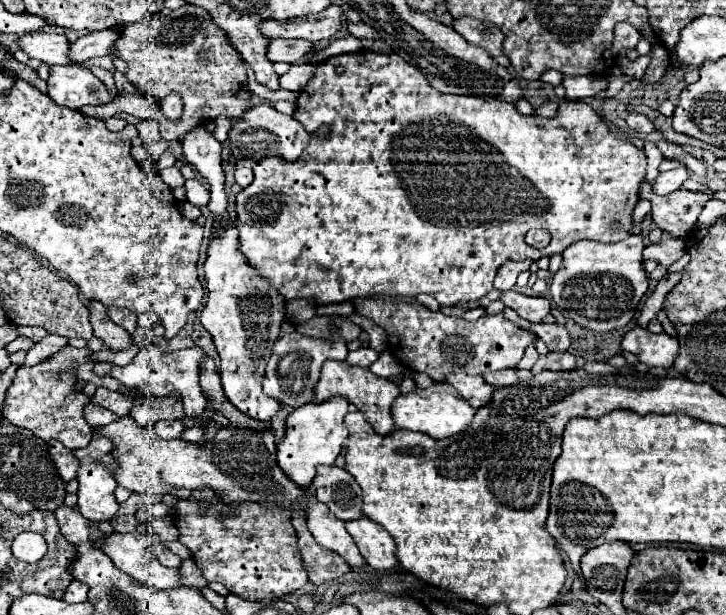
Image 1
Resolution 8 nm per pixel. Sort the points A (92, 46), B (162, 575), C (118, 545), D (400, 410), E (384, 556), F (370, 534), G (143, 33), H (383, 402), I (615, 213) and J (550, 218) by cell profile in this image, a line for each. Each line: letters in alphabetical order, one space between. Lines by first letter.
A
B C
D
E F
G
H
I J

